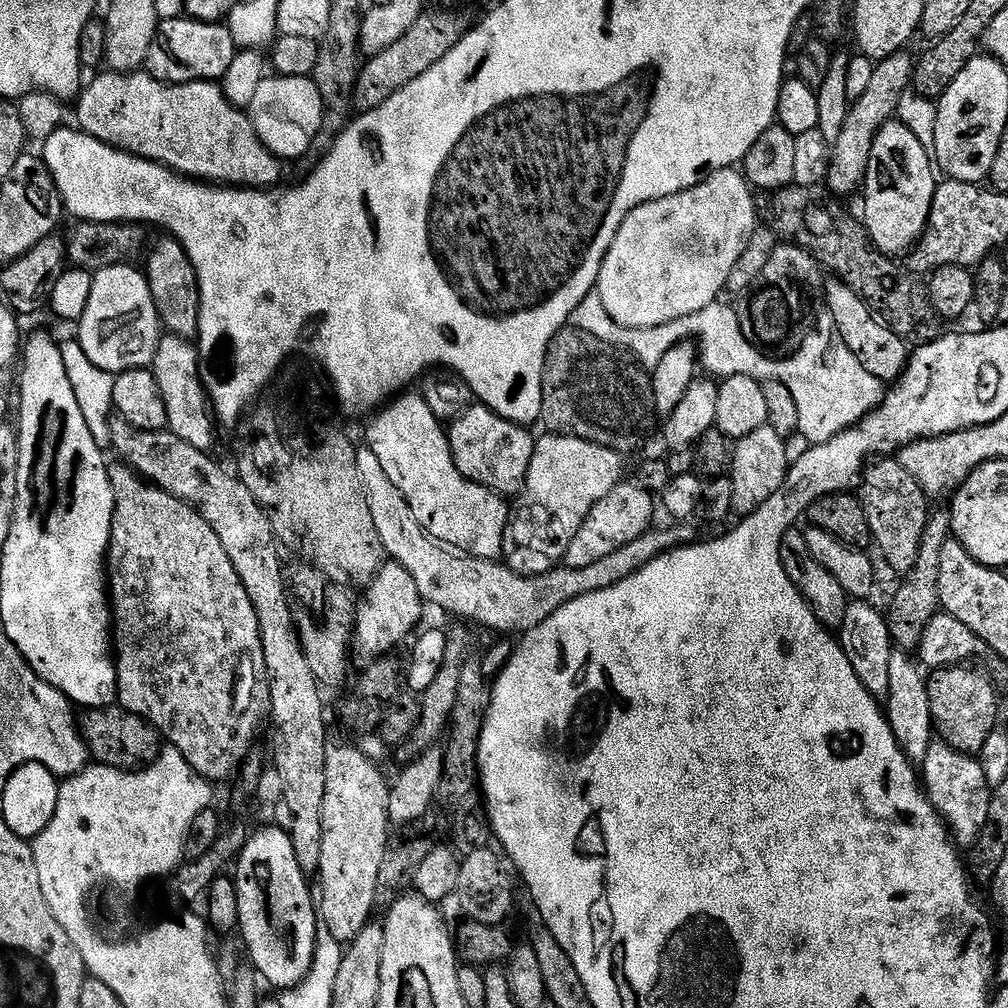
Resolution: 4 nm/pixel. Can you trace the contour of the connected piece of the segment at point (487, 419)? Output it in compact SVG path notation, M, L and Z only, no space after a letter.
M483 406L466 410L458 419L451 421L447 429L448 441L456 468L467 480L482 484L501 494L509 494L515 488L524 488L524 479L534 458L537 437L531 436L529 429L515 424L498 413Z

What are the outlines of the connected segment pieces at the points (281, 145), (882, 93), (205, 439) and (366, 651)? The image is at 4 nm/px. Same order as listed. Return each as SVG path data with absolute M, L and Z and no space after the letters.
M265 75L262 86L254 93L247 114L258 138L281 161L296 160L312 152L312 143L322 126L324 103L316 81L307 76Z
M901 50L890 54L876 64L867 91L862 98L850 104L846 114L846 123L842 126L842 134L838 142L830 146L832 161L828 163L827 191L837 198L845 198L851 192L861 191L864 176L870 166L870 150L874 150L874 138L882 130L882 126L889 123L896 116L902 98L910 91L914 84L914 60L908 57L907 51Z
M164 334L161 335L160 345L154 354L150 369L157 379L162 401L165 402L167 431L178 434L178 438L190 442L190 446L208 450L211 449L214 420L210 415L206 380L203 375L200 377L200 360L202 361L201 353L193 341Z
M395 562L385 563L372 577L366 591L368 593L365 594L364 601L354 608L354 639L350 648L358 659L371 662L395 653L396 647L412 631L417 631L416 623L426 609L426 601L420 597L418 586L407 569Z

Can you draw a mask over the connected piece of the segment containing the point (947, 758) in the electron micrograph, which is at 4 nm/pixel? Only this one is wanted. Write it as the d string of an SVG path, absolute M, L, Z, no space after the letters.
M933 742L922 763L922 782L933 806L943 816L944 823L948 825L953 837L961 845L975 845L982 826L986 826L986 818L990 814L993 789L993 785L988 783L986 772L979 759L975 755L961 752L953 744Z

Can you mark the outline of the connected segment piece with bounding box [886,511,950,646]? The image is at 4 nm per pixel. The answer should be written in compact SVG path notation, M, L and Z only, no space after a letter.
M933 511L928 518L928 525L922 536L922 546L918 562L902 580L897 596L886 609L888 629L892 631L892 639L897 645L919 645L920 636L926 626L941 611L940 591L938 590L938 574L942 566L942 546L950 536L950 516L947 511Z

